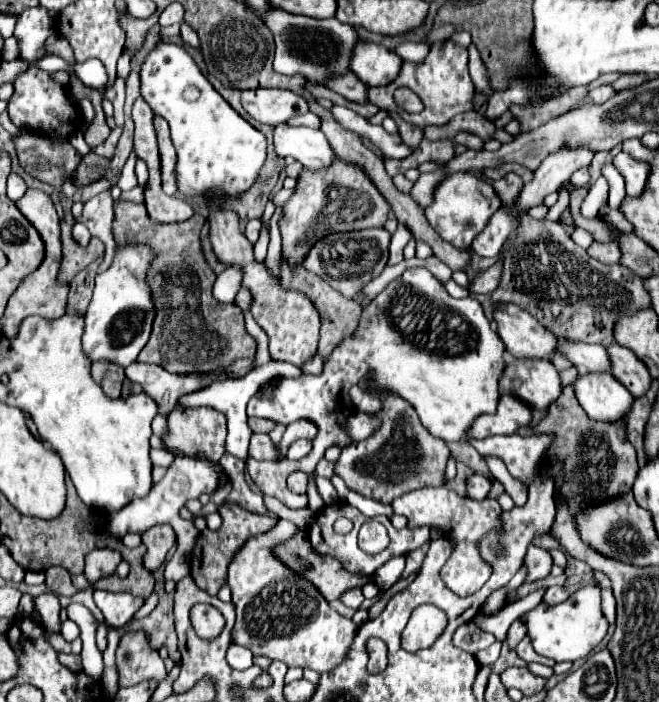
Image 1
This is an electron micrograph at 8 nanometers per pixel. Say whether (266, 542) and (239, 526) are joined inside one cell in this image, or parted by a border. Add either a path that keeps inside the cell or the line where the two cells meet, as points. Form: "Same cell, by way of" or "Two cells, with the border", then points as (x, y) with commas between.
Two cells, with the border (242, 548), (242, 546), (251, 537), (270, 531), (277, 524), (278, 519)

